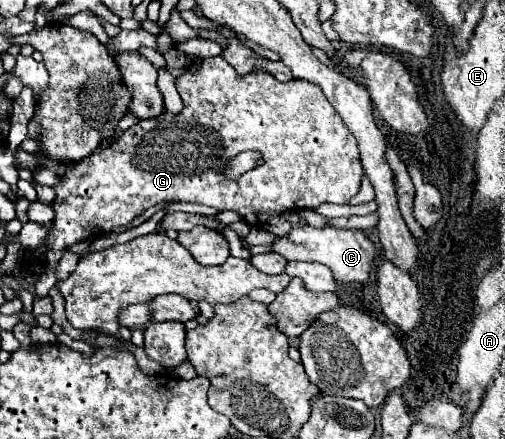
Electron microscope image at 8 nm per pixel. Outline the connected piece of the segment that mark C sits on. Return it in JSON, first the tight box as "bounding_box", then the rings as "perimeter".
{"bounding_box":[273,226,377,284],"perimeter":[[[295,226],[289,236],[277,238],[273,242],[275,252],[279,252],[287,260],[299,262],[319,262],[331,268],[337,282],[359,282],[367,284],[373,268],[373,260],[377,254],[375,244],[361,232],[353,228],[311,228],[311,226]]]}

